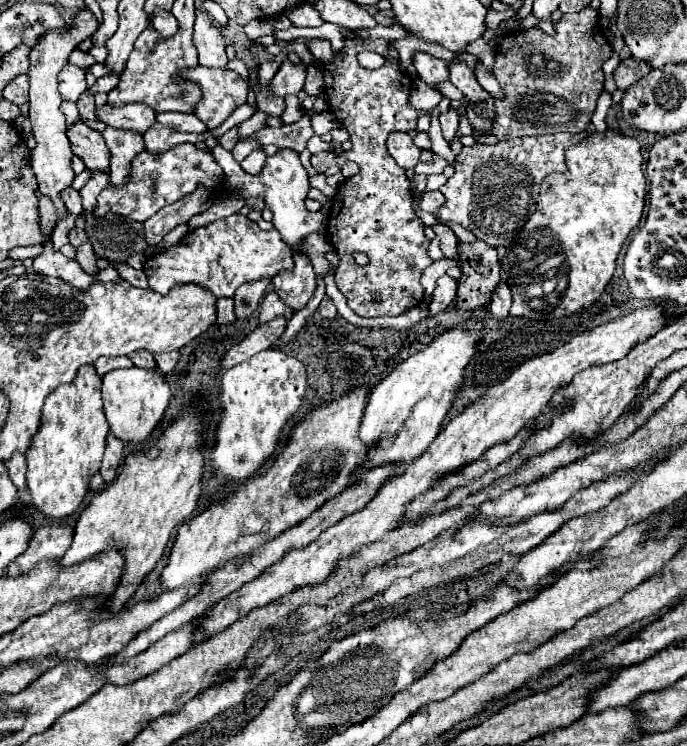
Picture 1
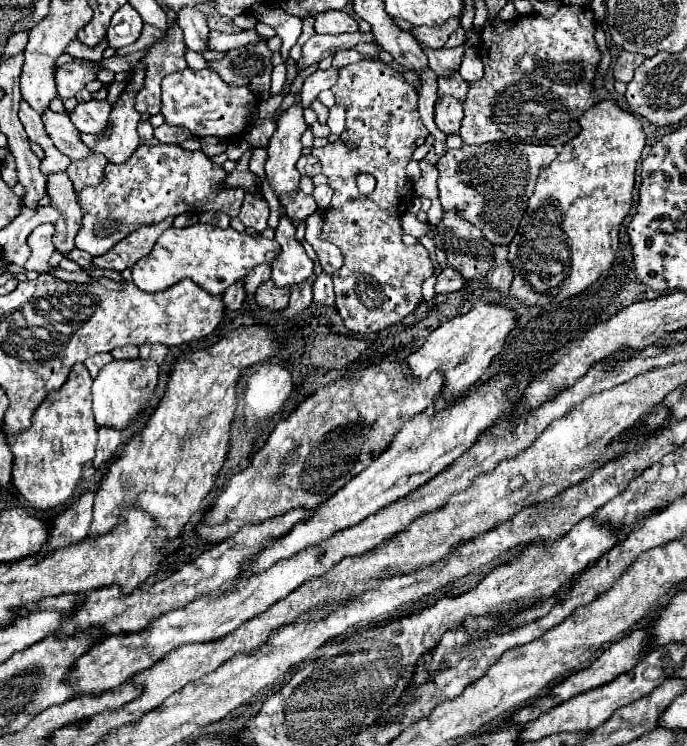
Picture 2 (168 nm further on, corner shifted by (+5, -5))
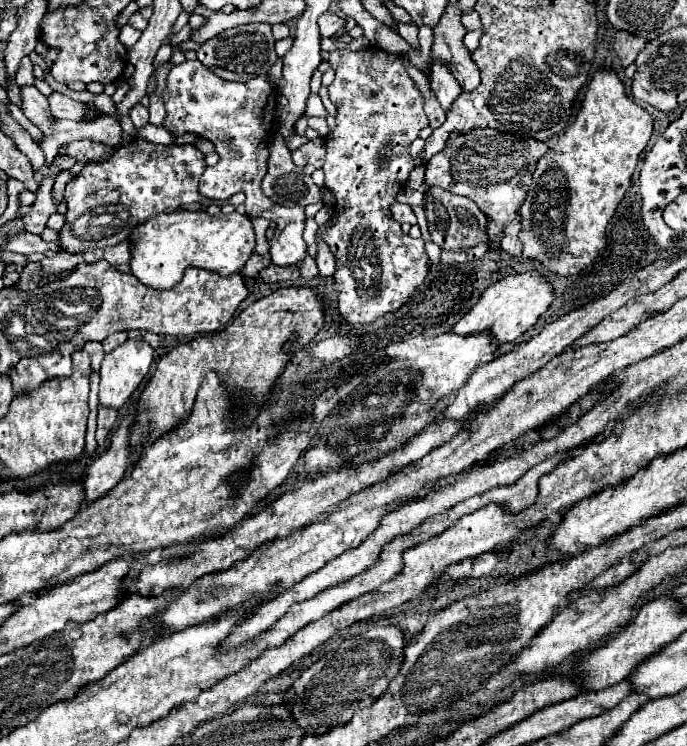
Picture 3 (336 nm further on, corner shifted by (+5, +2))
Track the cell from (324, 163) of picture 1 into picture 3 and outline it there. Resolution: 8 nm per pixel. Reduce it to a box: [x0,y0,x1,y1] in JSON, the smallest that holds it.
[291,138,325,168]

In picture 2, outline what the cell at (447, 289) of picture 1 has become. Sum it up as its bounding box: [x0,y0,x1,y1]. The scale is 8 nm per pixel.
[435,267,465,293]

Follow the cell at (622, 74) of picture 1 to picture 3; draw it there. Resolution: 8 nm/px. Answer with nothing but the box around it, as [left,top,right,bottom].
[613,32,645,66]

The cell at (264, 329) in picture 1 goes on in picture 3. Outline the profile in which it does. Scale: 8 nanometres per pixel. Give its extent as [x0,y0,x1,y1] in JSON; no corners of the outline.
[297,252,319,278]

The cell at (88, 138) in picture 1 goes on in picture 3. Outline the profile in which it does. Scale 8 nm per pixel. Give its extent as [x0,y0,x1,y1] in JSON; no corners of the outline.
[21,86,55,132]

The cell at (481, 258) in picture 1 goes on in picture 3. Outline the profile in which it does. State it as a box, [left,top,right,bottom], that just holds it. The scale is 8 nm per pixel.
[425,186,489,250]

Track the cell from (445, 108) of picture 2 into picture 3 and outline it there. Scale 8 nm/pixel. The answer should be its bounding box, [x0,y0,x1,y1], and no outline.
[431,60,463,110]

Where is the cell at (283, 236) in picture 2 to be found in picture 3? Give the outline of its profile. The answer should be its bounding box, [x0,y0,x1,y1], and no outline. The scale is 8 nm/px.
[163,60,307,266]

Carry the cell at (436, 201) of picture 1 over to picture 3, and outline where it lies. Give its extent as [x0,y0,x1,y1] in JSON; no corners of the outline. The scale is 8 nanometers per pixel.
[407,164,425,190]

